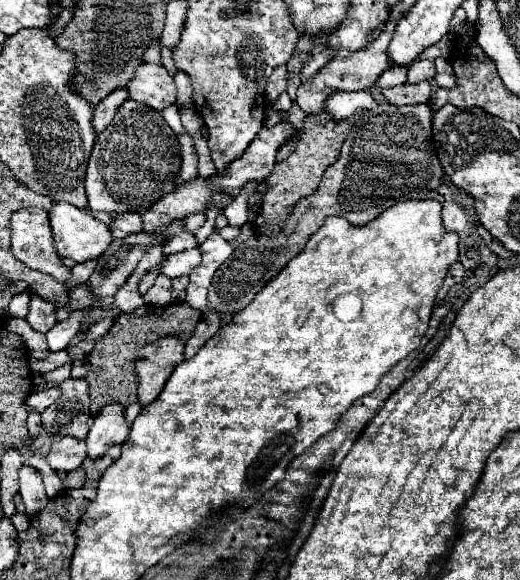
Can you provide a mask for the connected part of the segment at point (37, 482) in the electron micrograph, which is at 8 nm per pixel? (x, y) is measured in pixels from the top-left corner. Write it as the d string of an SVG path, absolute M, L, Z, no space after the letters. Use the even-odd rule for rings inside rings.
M34 467L20 469L20 495L26 505L26 515L36 517L48 505L48 495L42 485L42 477Z

